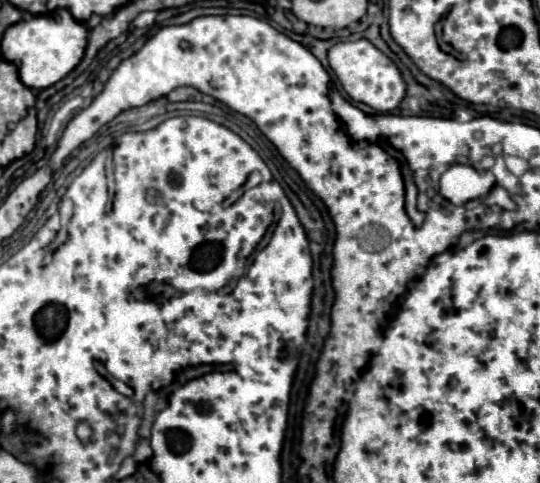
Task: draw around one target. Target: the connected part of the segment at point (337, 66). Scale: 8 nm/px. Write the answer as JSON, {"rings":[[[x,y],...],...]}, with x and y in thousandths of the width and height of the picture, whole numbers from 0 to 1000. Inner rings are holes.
{"rings":[[[663,81],[663,85],[633,85],[622,89],[611,106],[607,106],[607,130],[615,139],[615,147],[622,151],[622,159],[630,164],[637,188],[644,193],[644,201],[652,209],[663,213],[678,213],[689,226],[715,234],[726,230],[741,217],[741,209],[748,205],[752,193],[752,176],[748,164],[741,155],[741,147],[733,143],[733,135],[707,110],[700,106],[681,81]]]}

